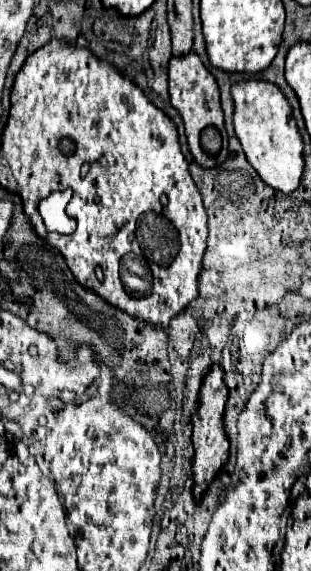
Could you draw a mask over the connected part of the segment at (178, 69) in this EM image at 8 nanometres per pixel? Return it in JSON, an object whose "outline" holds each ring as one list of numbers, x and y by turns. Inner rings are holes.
{"outline":[[192,50,192,54,188,54,188,58,172,58,170,60,170,68,168,68,168,92,170,92,170,104,180,112,182,120,184,120,184,132,188,138,188,148,194,156,194,160,204,166,204,168,212,168,218,164,218,158,210,158,202,146,200,146,200,132,206,126,214,126,218,130,222,130,222,138,224,138,224,150,222,156,226,156,226,130,224,130,224,116,222,116,222,108,220,108,220,92,218,92,218,84,214,80,214,76,206,70,206,66,202,64,202,60,198,58,198,54]]}

